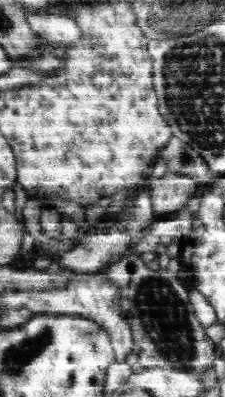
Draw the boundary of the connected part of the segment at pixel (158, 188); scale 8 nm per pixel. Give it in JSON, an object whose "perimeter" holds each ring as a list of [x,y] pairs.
{"perimeter":[[[166,174],[162,178],[150,178],[152,209],[157,218],[186,207],[186,202],[198,192],[196,180],[184,174]]]}

